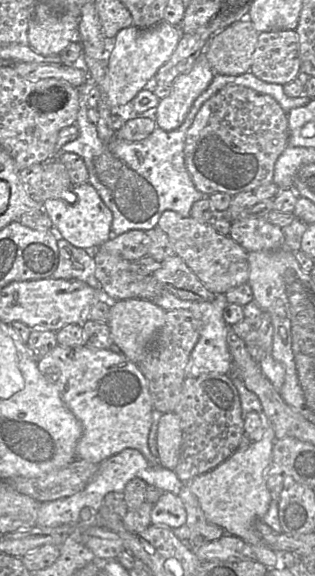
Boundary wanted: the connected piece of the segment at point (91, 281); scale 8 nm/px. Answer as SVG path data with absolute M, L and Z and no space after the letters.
M58 237L58 266L52 278L64 280L79 280L93 288L100 289L99 282L95 277L95 262L93 254L87 250L77 248Z

